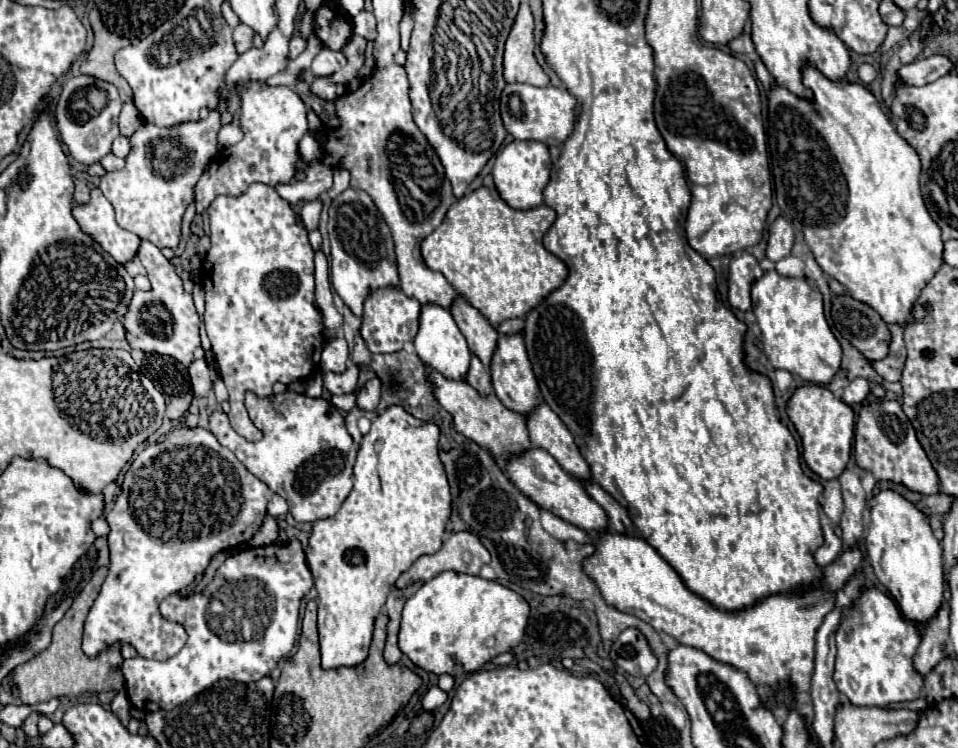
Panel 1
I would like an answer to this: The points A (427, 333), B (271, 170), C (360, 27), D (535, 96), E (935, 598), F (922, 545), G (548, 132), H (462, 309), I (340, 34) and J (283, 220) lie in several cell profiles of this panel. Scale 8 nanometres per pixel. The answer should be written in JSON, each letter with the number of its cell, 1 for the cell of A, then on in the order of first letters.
{"A":1,"B":2,"C":3,"D":4,"E":5,"F":5,"G":4,"H":6,"I":7,"J":8}

